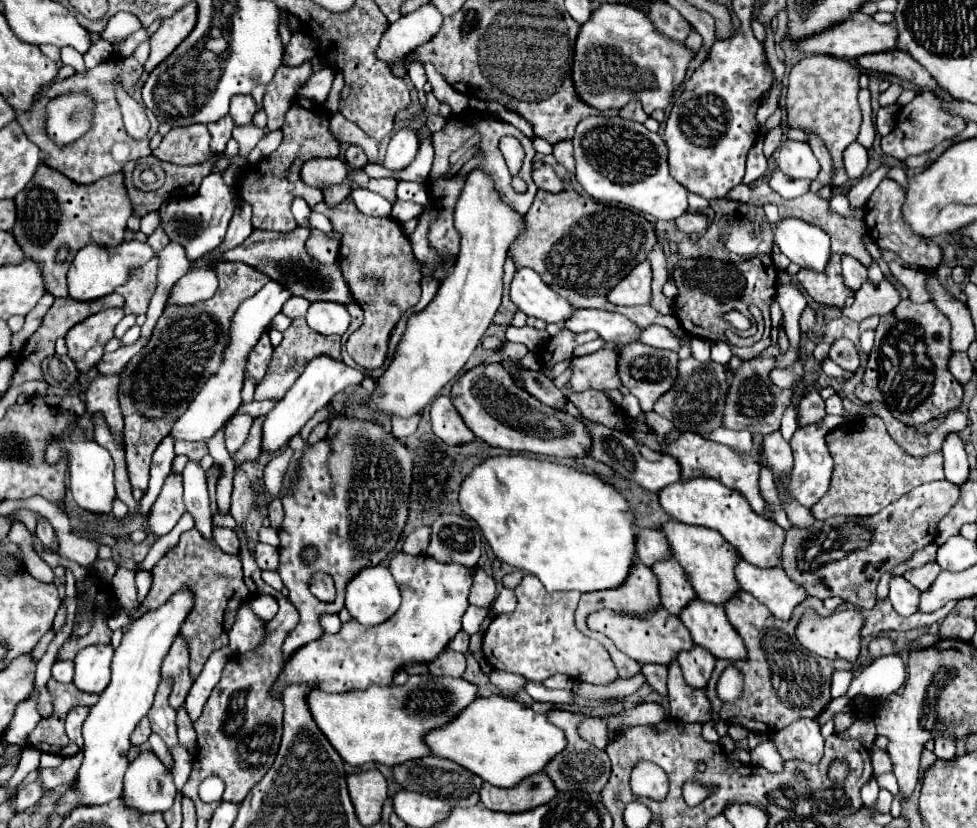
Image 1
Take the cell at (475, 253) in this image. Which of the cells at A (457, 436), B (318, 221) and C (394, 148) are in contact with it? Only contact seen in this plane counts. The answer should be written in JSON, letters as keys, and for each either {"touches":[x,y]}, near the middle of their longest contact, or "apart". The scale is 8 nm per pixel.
{"A":{"touches":[434,398]},"B":"apart","C":"apart"}

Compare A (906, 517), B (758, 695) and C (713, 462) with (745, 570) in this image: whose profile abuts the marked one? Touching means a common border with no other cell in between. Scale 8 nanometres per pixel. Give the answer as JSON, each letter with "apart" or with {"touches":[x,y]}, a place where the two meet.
{"A":{"touches":[794,580]},"B":{"touches":[767,607]},"C":"apart"}

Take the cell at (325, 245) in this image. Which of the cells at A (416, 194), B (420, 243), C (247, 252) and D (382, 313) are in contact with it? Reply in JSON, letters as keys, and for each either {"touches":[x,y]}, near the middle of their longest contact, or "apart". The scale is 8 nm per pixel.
{"A":"apart","B":"apart","C":{"touches":[314,257]},"D":{"touches":[338,252]}}

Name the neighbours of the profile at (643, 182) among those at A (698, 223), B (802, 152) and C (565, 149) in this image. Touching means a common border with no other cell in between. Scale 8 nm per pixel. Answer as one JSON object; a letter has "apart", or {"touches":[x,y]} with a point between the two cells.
{"A":{"touches":[681,215]},"B":"apart","C":{"touches":[574,156]}}

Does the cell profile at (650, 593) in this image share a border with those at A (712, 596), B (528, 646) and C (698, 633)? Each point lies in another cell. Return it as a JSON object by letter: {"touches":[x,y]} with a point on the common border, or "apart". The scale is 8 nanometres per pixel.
{"A":"apart","B":{"touches":[581,631]},"C":"apart"}

